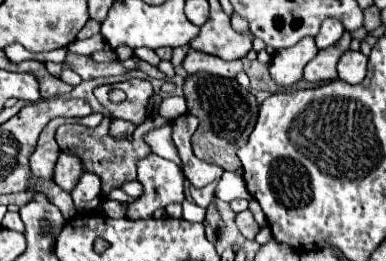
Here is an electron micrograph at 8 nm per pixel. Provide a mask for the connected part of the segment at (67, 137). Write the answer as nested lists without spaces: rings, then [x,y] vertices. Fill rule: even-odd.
[[[150,116],[146,120],[146,124],[140,124],[136,128],[136,138],[134,140],[118,140],[110,136],[110,118],[104,118],[104,122],[98,128],[88,128],[88,126],[80,126],[80,124],[64,124],[58,128],[56,132],[56,142],[62,150],[74,152],[76,156],[80,156],[82,160],[82,168],[84,172],[92,172],[100,176],[102,182],[102,196],[106,198],[112,190],[122,188],[122,184],[136,180],[136,160],[148,156],[152,150],[150,146],[144,142],[144,134],[156,126],[166,124],[166,120],[162,116]]]

